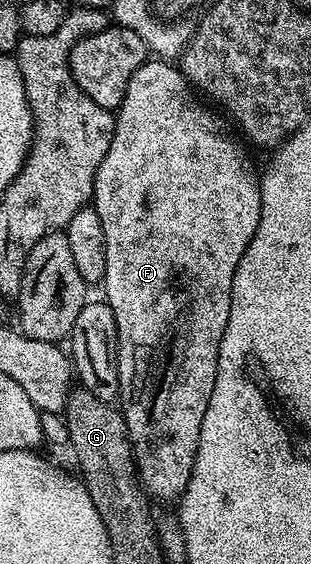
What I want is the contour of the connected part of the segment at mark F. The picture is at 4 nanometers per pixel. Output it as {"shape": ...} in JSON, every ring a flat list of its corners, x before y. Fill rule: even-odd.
{"shape":[[149,60,140,65,138,72,130,76,130,84,126,84,126,96,119,110,115,111,114,136,110,140,110,148,106,148,106,156,102,156,102,164,98,164,92,189,91,205,95,206,98,212,98,220,102,220,102,236,106,242,103,297,114,312,116,321,116,367,120,389,126,394,128,390,128,410,126,409,128,440,132,443,132,457,140,485,153,499,179,499,192,475,198,452,198,436,202,432,202,420,206,416,206,404,210,404,210,392,214,392,218,348,222,344,222,336,230,320,230,296,234,284,234,272,250,240,254,240,254,232,258,232,262,207,262,182,258,177,258,170,256,174,255,160,230,135,223,134,214,123,208,122,207,108,200,106,199,100,192,98,192,94,194,95,194,87,185,79,184,71,179,65,168,60]]}

